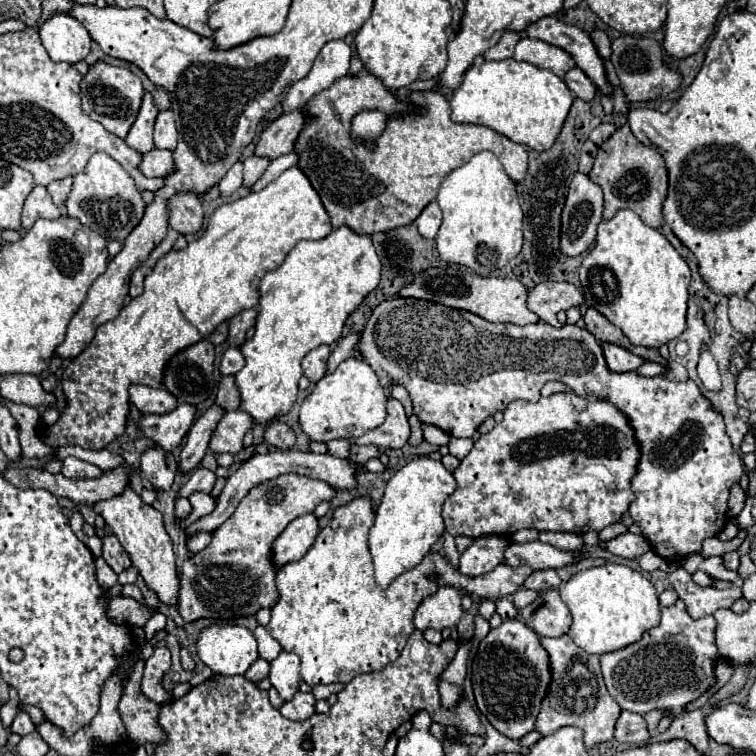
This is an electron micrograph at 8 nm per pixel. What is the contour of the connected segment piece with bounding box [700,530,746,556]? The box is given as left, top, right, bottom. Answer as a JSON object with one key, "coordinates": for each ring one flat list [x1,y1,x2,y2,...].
{"coordinates":[[746,530,740,532,740,534,738,534,734,540,730,540,730,542,720,542,718,538,706,538,706,540,702,542,700,554,702,554,702,556,716,556,716,554,732,552,732,550,736,550,736,548,740,546,740,542,742,542,744,536,746,536]]}

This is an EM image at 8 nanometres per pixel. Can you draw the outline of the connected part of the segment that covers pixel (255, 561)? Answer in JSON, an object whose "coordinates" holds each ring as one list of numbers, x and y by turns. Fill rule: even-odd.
{"coordinates":[[284,474,264,484,252,488,242,502,238,504,236,512,212,534,212,542,202,552,190,556,180,574,180,600,178,612,186,622,196,622,200,618,212,620,236,620,244,616,256,616,262,608,274,608,278,602,276,590,276,566,272,564,272,542,284,532,284,528,298,516,306,512,314,512,314,508,322,500,330,500,334,496,334,488,322,480,312,480,300,474]]}

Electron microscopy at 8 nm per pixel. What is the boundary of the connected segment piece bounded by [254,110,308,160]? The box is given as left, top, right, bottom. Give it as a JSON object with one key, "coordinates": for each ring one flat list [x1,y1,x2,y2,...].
{"coordinates":[[302,110,282,114,278,120,274,120,260,134,254,156,274,160,278,156,284,156,284,154,292,152,292,144,294,144,296,136,300,134,300,128,304,128,306,122,308,122,308,118,302,114]]}

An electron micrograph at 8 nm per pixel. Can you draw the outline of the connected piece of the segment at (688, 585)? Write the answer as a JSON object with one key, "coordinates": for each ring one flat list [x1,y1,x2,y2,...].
{"coordinates":[[684,568,674,570,670,574,670,582,672,582,672,588,678,592,678,598,686,604,686,610,692,618,702,618,702,616,714,614,720,608,730,608,732,602,742,596,740,586,738,588,732,586,728,590,698,586]]}

